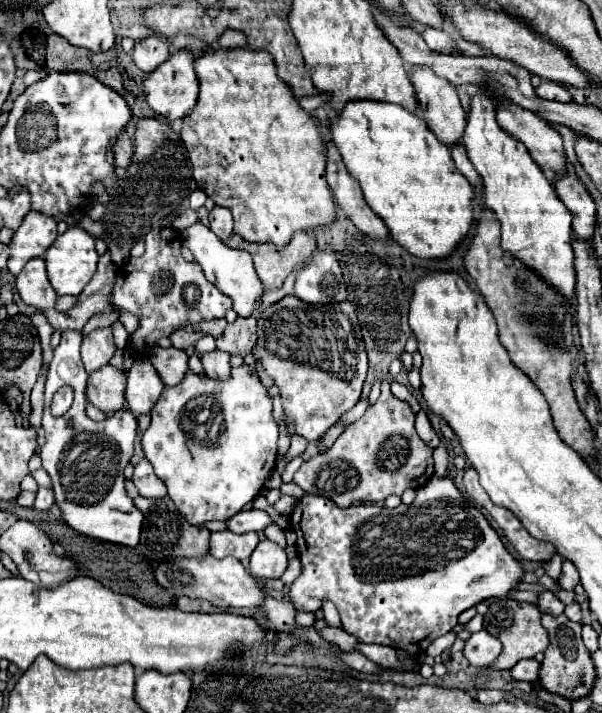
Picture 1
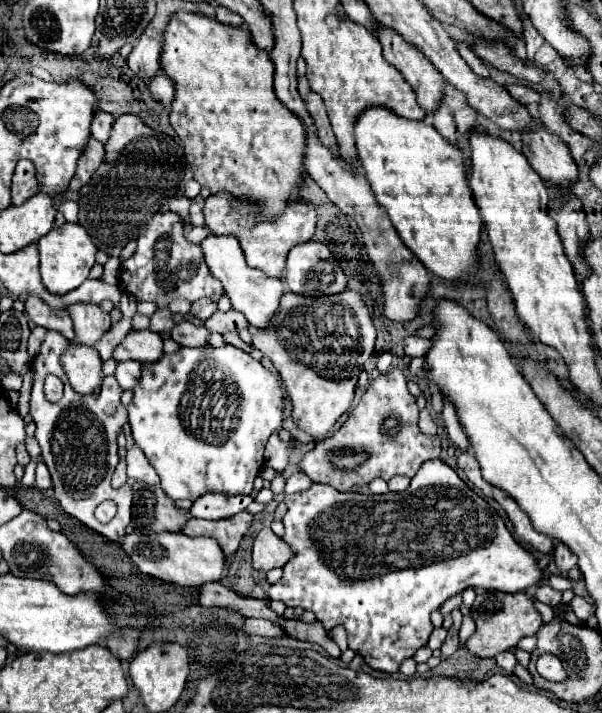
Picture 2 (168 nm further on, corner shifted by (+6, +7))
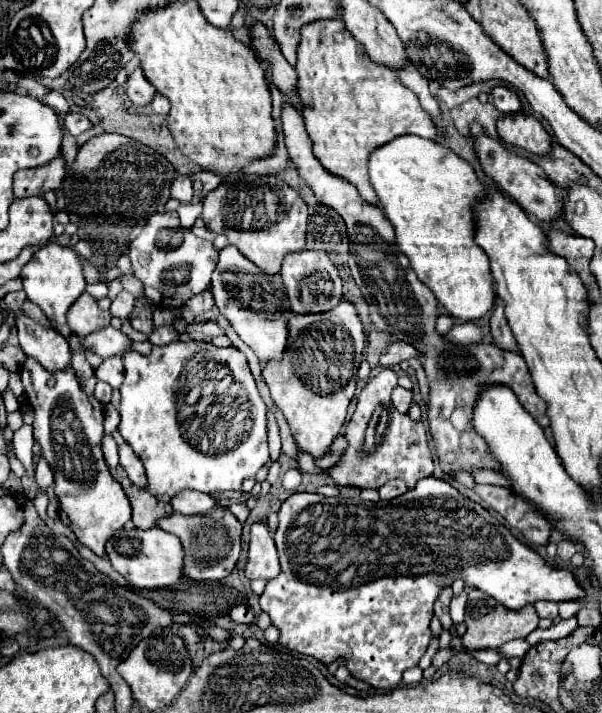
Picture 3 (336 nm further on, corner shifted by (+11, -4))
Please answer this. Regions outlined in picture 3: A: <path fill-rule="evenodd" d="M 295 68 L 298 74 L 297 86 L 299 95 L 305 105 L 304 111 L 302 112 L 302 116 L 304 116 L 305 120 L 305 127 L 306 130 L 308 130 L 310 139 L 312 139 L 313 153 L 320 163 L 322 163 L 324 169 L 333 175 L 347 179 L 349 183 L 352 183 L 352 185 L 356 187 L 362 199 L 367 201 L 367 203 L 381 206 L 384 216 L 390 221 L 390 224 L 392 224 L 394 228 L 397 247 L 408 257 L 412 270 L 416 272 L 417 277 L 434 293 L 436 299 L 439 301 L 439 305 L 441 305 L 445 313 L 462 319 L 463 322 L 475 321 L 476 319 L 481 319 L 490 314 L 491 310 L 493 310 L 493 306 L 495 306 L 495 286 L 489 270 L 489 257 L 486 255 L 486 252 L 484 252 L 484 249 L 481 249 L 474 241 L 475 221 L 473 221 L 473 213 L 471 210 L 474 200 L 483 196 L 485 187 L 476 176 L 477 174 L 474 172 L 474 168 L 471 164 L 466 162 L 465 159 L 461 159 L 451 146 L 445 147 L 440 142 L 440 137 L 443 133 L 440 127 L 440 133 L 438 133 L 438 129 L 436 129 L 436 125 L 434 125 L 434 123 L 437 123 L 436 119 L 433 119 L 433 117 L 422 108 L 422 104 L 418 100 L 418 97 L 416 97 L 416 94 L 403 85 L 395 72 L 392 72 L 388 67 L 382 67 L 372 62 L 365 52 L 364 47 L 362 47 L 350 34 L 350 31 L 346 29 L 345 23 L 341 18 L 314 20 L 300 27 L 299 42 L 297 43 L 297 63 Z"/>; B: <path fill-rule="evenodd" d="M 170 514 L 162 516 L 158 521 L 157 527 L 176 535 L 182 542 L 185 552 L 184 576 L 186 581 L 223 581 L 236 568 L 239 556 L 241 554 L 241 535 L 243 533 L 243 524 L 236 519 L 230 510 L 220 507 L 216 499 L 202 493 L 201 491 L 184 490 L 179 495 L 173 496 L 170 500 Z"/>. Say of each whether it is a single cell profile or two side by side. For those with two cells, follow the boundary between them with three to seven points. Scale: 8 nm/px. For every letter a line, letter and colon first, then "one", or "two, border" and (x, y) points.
A: two, border (439, 140), (417, 134), (401, 134), (378, 146), (368, 156), (368, 180), (379, 205)
B: two, border (218, 506), (207, 512), (194, 515), (170, 511)

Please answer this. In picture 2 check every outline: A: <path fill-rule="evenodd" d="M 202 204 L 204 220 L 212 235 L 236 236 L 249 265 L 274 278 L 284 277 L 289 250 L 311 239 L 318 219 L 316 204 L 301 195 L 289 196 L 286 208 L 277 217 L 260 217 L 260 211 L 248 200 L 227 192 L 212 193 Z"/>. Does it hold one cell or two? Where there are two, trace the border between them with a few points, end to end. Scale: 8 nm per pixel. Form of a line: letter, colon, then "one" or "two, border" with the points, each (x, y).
A: one

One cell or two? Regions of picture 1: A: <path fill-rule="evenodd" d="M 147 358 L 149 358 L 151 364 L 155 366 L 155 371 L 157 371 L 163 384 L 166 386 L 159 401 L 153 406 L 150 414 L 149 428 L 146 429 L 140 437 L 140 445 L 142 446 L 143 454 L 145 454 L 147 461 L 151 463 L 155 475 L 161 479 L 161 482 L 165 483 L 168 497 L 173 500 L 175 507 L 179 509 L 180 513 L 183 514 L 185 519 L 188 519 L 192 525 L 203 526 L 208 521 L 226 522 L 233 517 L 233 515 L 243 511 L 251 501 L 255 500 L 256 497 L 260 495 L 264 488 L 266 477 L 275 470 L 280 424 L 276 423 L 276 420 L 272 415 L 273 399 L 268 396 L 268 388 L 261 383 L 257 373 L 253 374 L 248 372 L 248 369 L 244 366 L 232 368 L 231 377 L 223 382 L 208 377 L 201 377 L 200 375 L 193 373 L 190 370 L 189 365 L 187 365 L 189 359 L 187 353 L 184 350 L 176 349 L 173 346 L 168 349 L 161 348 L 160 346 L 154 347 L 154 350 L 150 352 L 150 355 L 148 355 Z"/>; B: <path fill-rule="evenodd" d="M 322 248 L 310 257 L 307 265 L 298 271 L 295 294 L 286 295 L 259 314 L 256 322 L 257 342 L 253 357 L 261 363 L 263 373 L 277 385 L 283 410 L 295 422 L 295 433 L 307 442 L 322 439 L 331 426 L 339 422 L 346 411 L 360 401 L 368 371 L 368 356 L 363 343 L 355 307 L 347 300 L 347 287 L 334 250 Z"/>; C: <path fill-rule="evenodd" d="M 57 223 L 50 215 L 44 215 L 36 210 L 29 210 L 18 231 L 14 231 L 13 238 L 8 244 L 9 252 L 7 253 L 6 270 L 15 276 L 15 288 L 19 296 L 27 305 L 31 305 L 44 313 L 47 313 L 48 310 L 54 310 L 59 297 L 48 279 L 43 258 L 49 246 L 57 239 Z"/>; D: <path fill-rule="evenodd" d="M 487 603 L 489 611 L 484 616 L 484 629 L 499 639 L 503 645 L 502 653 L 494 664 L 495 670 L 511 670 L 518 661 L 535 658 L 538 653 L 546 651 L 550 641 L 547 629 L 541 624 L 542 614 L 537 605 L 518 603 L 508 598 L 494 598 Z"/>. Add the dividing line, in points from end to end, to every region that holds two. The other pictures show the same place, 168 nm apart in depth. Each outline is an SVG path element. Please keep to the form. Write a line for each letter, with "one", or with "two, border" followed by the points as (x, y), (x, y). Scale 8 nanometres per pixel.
A: two, border (190, 370), (175, 386), (165, 386)
B: two, border (293, 296), (311, 303), (345, 301)
C: two, border (42, 257), (34, 256), (31, 258), (15, 276)
D: one

